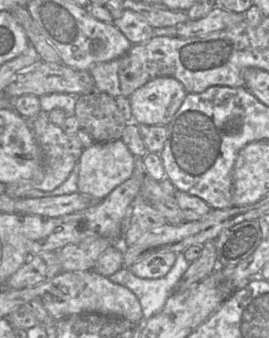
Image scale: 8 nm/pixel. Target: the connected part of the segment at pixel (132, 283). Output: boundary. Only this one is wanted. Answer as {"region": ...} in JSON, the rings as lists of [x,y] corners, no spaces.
{"region":[[[181,253],[178,254],[171,270],[162,278],[143,279],[135,276],[129,269],[121,268],[108,279],[134,293],[141,305],[143,319],[146,320],[163,309],[188,267],[189,262]]]}

